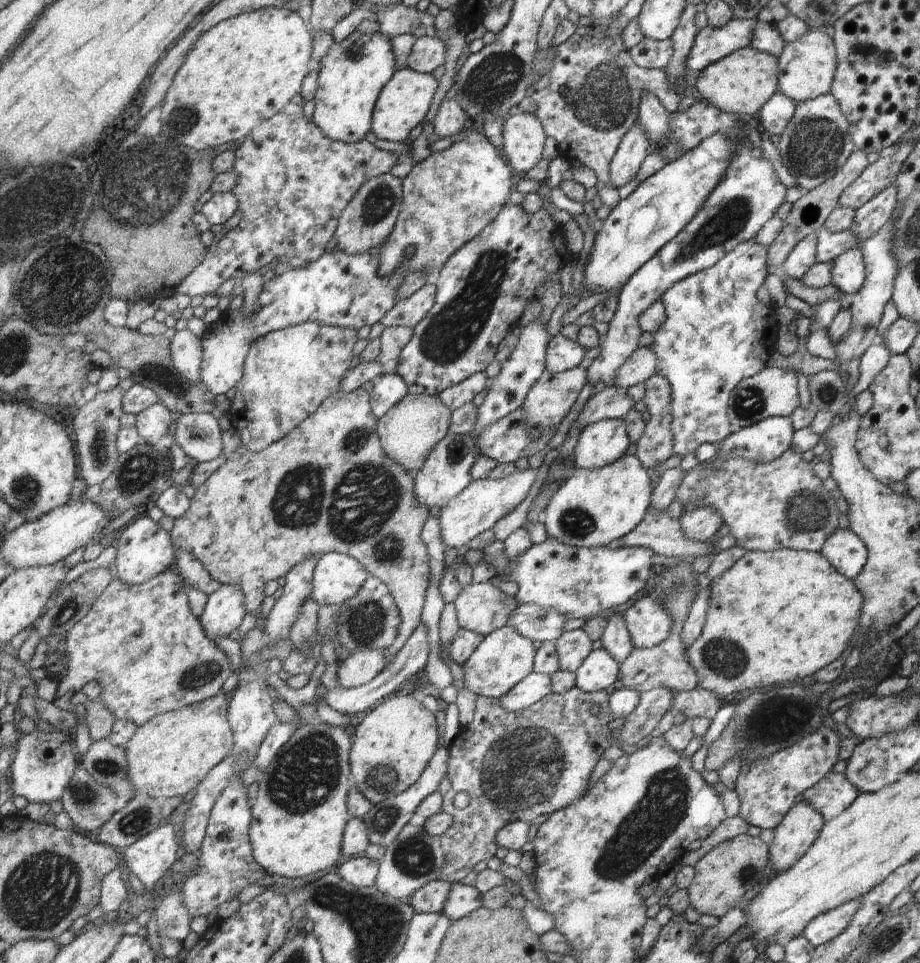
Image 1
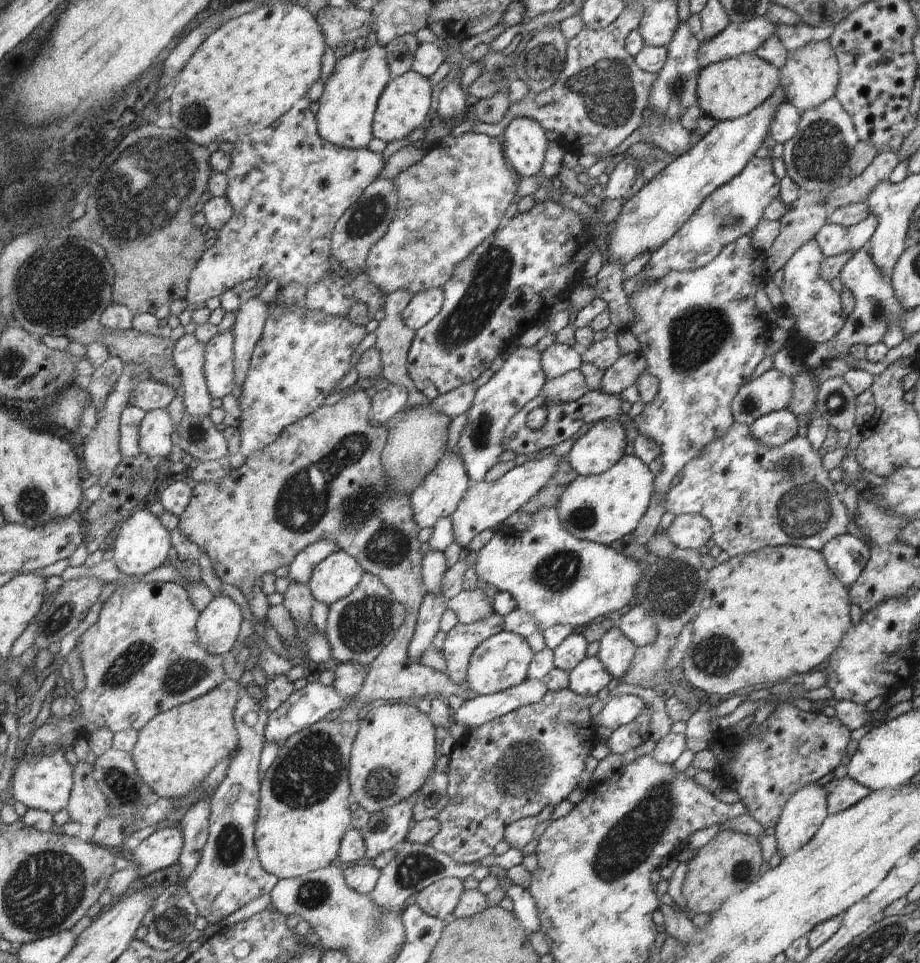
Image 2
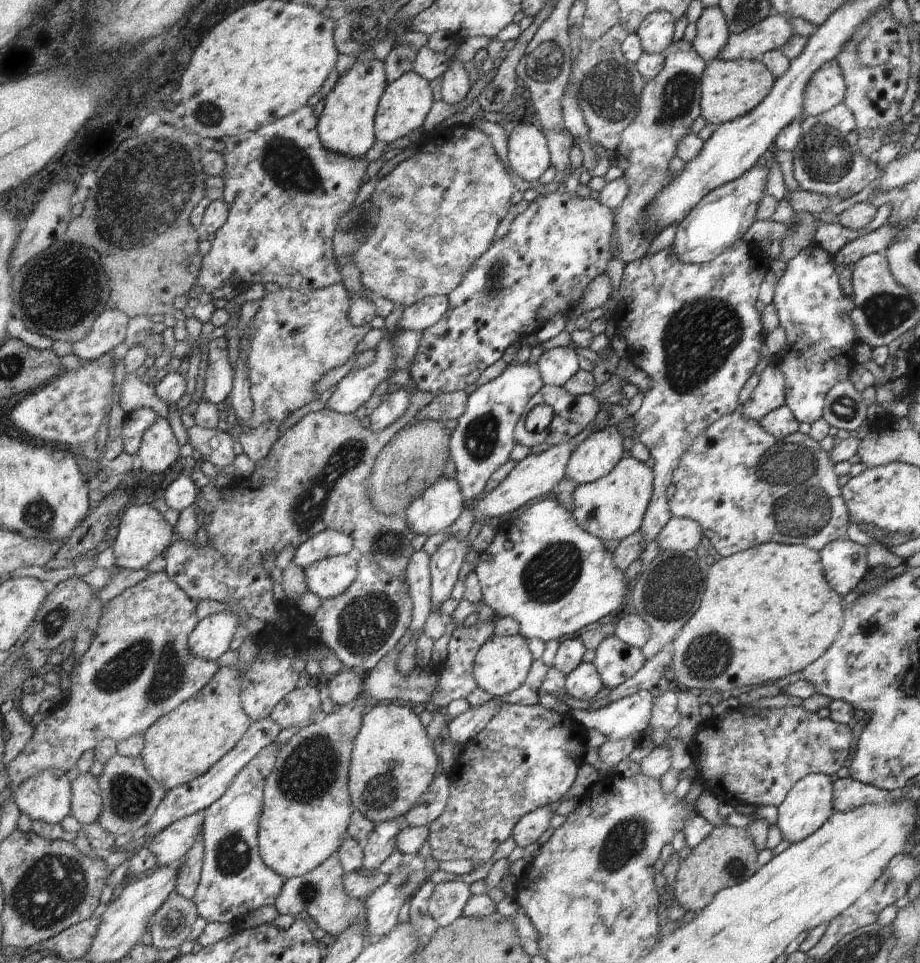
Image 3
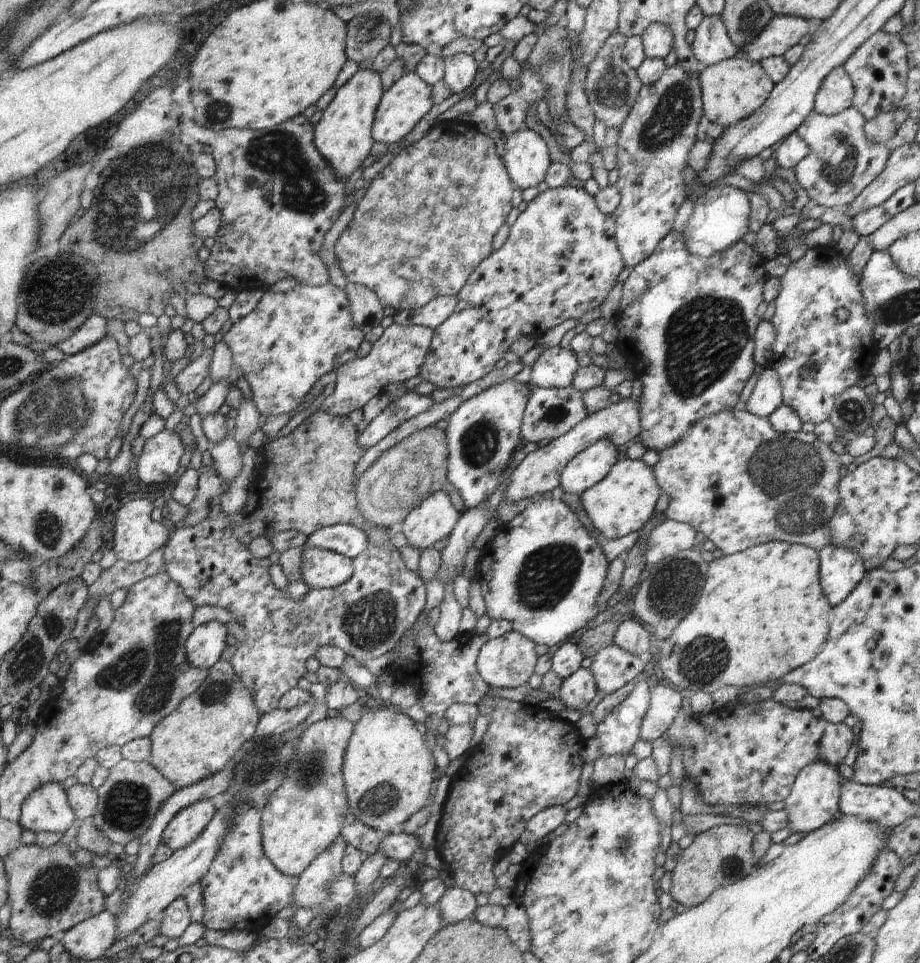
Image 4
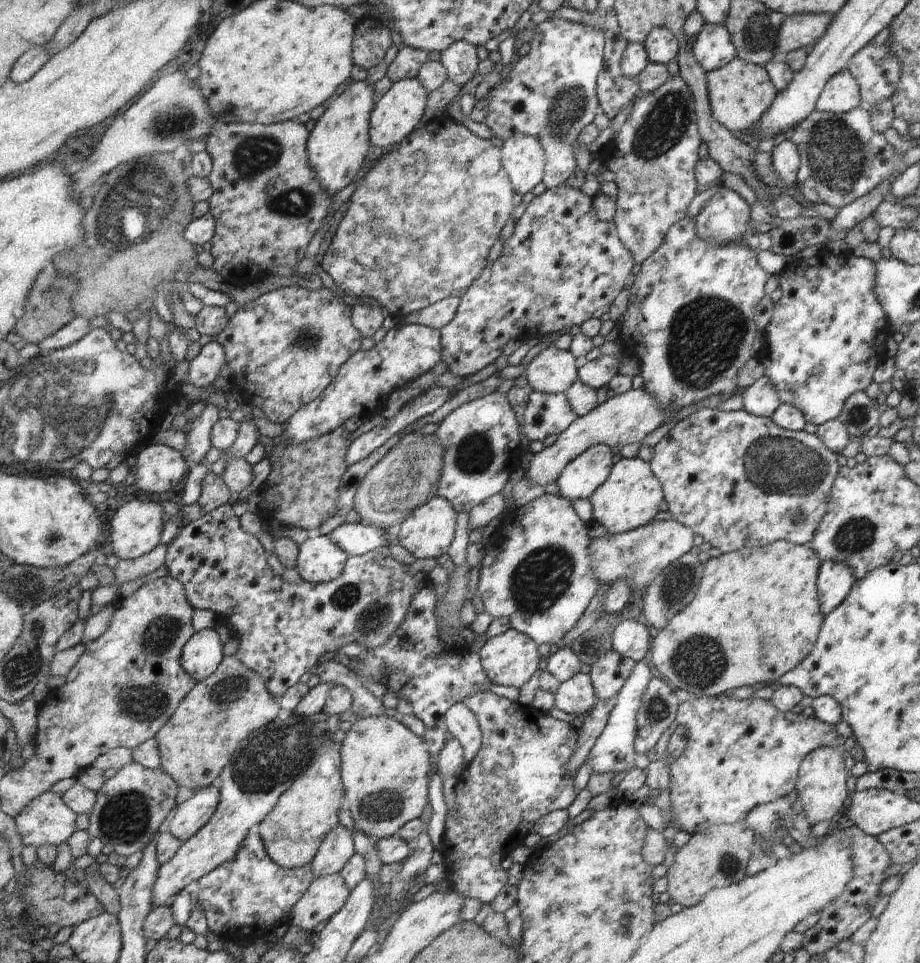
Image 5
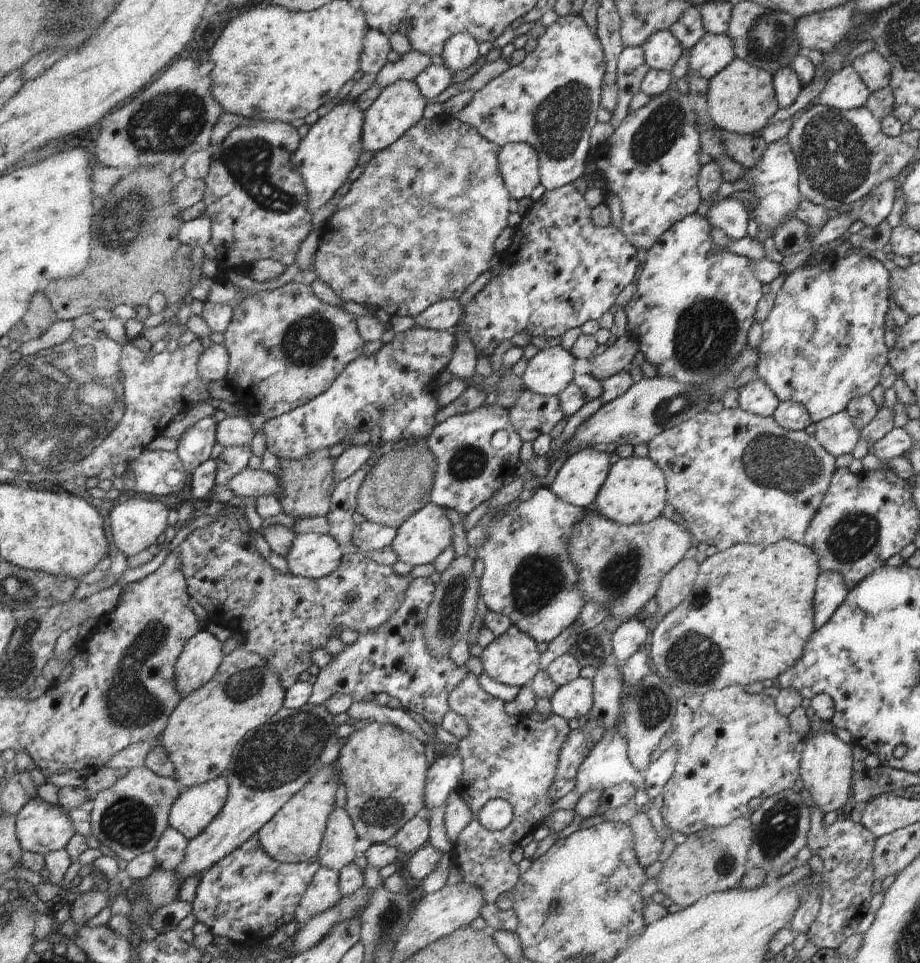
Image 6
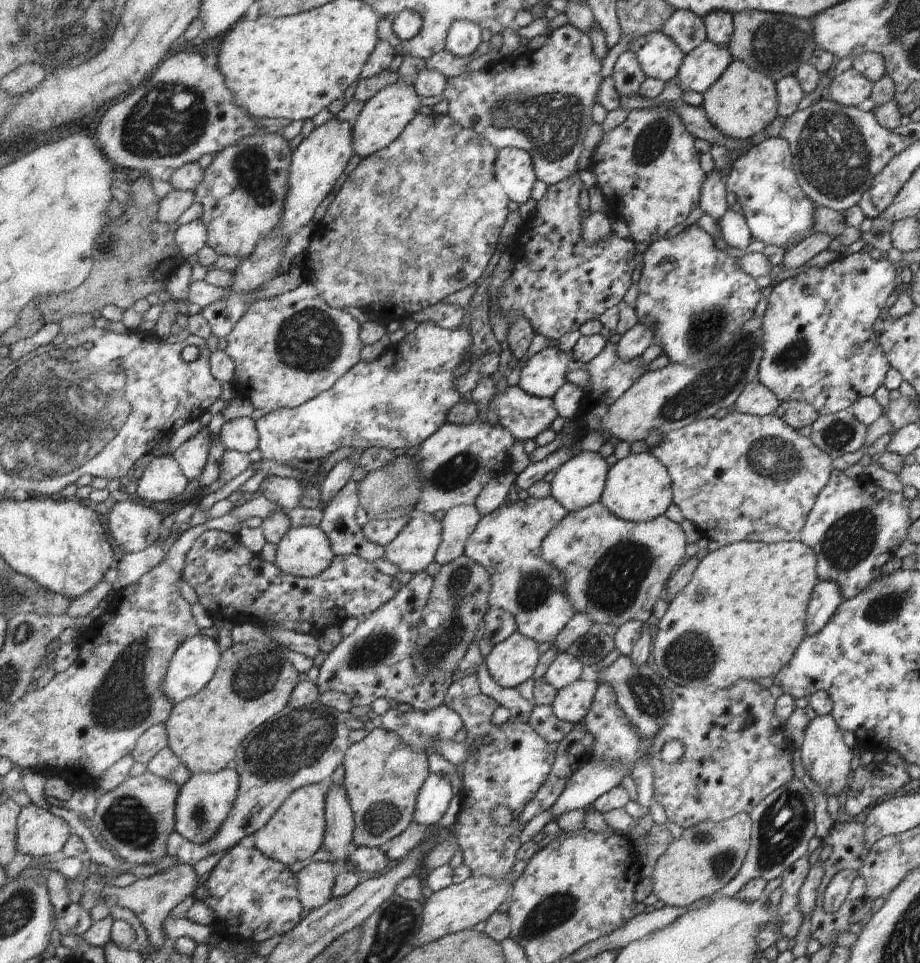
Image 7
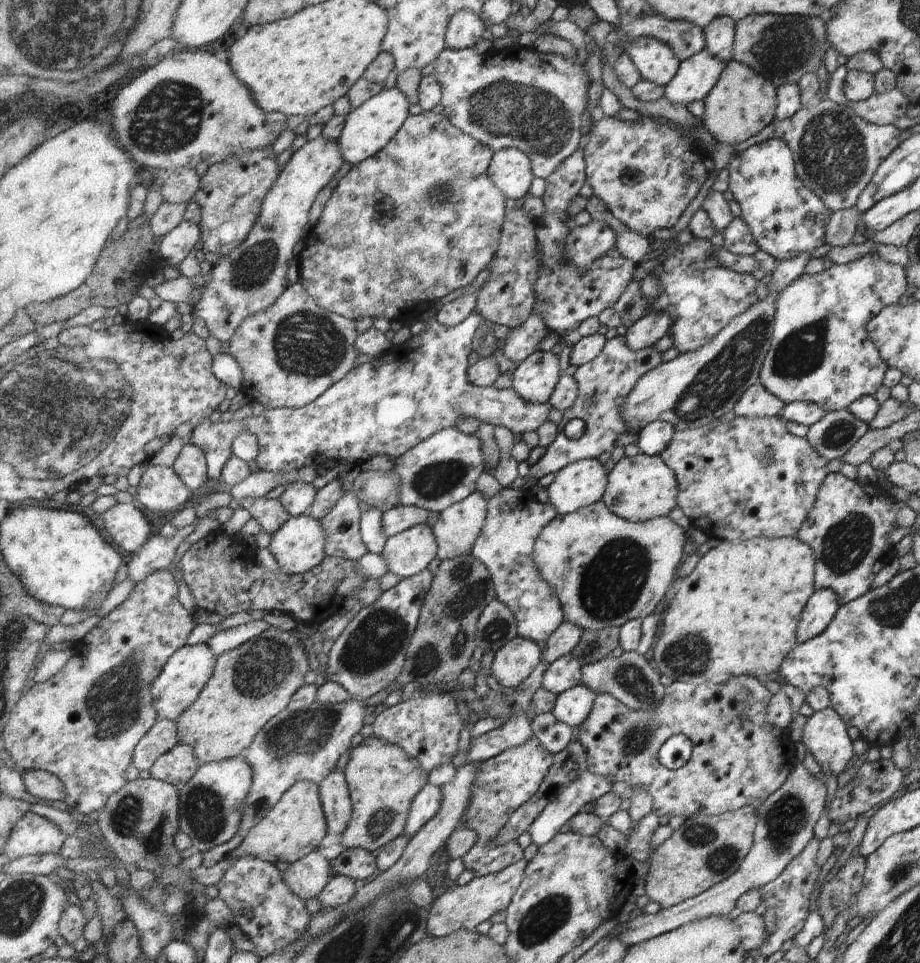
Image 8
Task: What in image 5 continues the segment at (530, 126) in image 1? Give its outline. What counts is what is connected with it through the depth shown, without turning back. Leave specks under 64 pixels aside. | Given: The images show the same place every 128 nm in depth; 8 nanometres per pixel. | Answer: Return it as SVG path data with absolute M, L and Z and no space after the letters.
M526 134L515 135L504 141L502 153L503 166L518 197L544 182L546 150L539 138Z

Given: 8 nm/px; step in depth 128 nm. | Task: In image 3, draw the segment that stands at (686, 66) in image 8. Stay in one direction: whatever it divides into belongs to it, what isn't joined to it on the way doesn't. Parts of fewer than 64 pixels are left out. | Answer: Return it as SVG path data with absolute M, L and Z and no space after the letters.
M718 6L704 8L695 22L695 38L692 42L695 54L709 63L717 59L719 50L725 48L727 38L729 34Z

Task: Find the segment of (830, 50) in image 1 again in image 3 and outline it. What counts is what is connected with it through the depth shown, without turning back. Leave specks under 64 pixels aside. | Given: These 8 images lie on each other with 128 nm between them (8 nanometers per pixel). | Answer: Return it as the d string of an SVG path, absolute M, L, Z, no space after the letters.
M835 60L825 62L819 70L811 74L811 80L805 86L803 94L803 115L817 116L827 113L842 104L845 96L845 82Z

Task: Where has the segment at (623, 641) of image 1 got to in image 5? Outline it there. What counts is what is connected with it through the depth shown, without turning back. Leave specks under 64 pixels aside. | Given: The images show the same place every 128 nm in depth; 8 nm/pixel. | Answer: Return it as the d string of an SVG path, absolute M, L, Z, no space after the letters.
M613 648L592 665L590 675L600 700L617 698L634 673L636 664L635 659L626 657Z

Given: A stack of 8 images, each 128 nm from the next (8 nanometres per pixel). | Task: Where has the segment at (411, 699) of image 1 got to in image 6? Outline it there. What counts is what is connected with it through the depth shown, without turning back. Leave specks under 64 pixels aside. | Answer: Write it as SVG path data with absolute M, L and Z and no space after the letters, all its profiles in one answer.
M367 723L348 736L337 764L348 794L345 809L359 838L369 839L372 844L387 843L412 818L422 815L430 764L425 756L425 745L415 735L395 725Z

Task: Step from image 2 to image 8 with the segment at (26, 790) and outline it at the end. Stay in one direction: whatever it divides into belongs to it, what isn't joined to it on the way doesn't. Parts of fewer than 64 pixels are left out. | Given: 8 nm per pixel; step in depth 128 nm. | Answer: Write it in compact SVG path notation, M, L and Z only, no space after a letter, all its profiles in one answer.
M29 811L11 833L3 857L14 861L31 855L59 855L66 840L67 835L60 826Z

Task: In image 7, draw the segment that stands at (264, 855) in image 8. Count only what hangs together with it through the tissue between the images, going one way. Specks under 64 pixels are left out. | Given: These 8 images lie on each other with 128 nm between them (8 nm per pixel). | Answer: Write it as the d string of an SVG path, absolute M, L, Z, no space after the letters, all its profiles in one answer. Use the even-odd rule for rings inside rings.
M328 782L315 783L296 790L274 817L255 834L255 846L269 858L286 865L313 858L313 854L317 854L321 846L324 846L326 838L326 802L329 790ZM183 863L170 866L164 871L155 873L154 876L137 879L128 887L109 886L103 882L99 873L91 871L89 877L85 880L85 891L80 898L80 905L85 910L93 910L95 905L104 904L107 907L123 906L131 910L143 924L149 935L149 942L156 947L162 947L167 942L166 932L164 931L164 922L170 916L172 910L184 901L197 888L198 876L196 870L193 870L192 864Z

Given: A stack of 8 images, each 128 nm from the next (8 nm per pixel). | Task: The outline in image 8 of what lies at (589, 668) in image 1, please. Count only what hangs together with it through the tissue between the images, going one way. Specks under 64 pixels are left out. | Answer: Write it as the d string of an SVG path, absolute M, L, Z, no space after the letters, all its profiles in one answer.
M585 683L558 694L553 714L574 729L580 727L593 710L597 693Z

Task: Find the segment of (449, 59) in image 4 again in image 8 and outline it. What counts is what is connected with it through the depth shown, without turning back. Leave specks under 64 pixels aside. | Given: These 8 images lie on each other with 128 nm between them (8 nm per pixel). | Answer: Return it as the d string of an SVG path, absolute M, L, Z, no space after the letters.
M460 10L450 20L446 30L446 45L450 49L468 49L475 47L483 38L483 20L473 11Z

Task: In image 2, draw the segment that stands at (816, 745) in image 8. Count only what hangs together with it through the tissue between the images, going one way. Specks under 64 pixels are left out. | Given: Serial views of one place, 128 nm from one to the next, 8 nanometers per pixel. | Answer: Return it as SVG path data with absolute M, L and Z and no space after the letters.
M822 781L795 790L783 804L774 827L779 856L785 858L807 844L827 816Z

